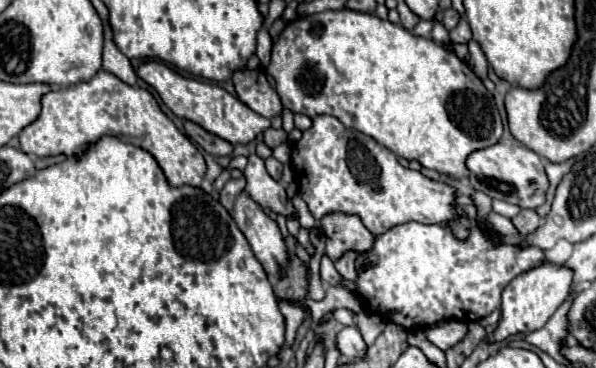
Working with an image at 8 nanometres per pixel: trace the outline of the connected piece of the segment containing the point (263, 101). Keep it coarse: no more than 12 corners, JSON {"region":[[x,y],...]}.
{"region":[[262,70],[232,76],[238,98],[256,114],[282,116]]}

